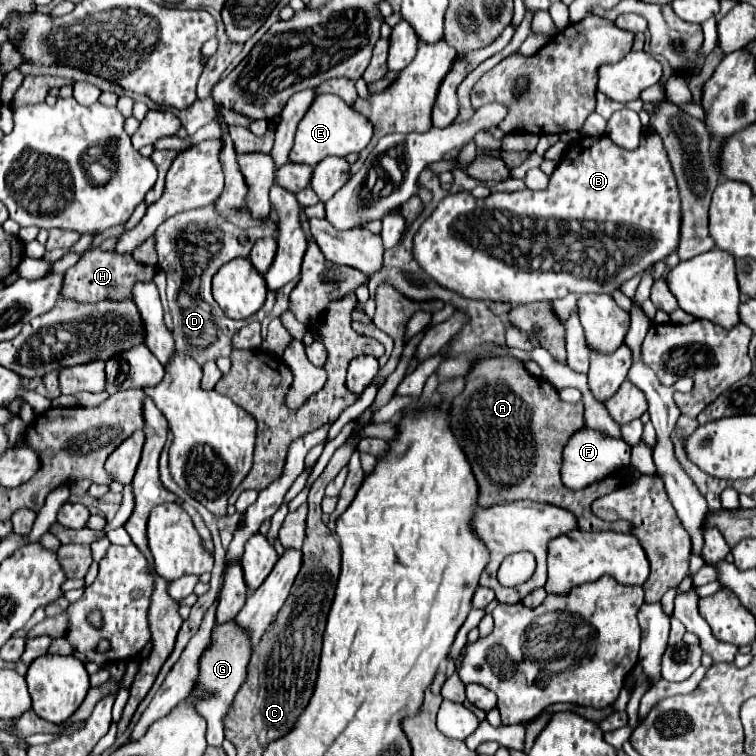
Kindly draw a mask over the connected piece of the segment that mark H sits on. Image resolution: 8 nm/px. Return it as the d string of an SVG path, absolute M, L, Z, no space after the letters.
M88 251L80 257L80 261L70 267L64 273L64 285L62 285L62 293L66 297L74 297L80 301L96 301L96 299L120 299L120 297L132 297L130 289L136 281L150 281L156 273L156 267L152 265L142 265L136 263L130 255L116 255L114 251Z

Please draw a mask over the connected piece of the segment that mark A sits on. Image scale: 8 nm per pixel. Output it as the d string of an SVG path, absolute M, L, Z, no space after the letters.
M512 355L480 359L466 377L466 389L452 401L450 407L452 431L468 455L480 487L478 503L482 507L492 507L502 501L532 499L572 511L582 531L632 533L632 523L602 521L590 511L590 503L594 499L624 485L618 473L580 491L568 489L560 479L562 447L576 431L574 421L562 423L562 413L578 413L582 409L582 403L572 405L562 401L554 385L530 375Z

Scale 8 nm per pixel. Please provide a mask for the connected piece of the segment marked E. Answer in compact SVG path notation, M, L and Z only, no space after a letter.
M318 95L296 129L294 147L290 161L318 165L328 155L346 157L348 153L360 153L372 139L372 123L358 113L352 105L342 101L338 95Z

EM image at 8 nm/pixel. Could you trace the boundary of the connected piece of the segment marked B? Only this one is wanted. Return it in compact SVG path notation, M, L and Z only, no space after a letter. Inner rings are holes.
M644 129L644 139L640 143L640 147L636 151L628 151L622 147L616 147L606 135L598 135L598 137L582 137L574 143L568 145L560 165L554 169L554 173L550 175L550 185L544 191L514 191L514 193L492 193L486 199L476 199L472 197L470 191L460 191L460 193L448 193L438 207L434 209L434 213L420 225L418 233L414 235L414 259L418 261L418 265L424 269L424 273L428 277L432 277L438 285L460 293L462 297L468 299L484 299L484 301L506 301L510 305L516 303L532 303L532 301L554 301L554 299L562 299L568 293L612 293L614 289L618 289L626 279L630 279L632 275L644 271L648 265L662 261L664 257L668 257L676 247L678 247L678 237L680 237L680 197L678 197L678 187L676 187L676 179L668 161L668 155L664 151L662 139L656 131L652 129ZM530 221L536 221L538 227L546 227L538 221L556 221L552 237L556 245L544 245L540 249L530 249Z

